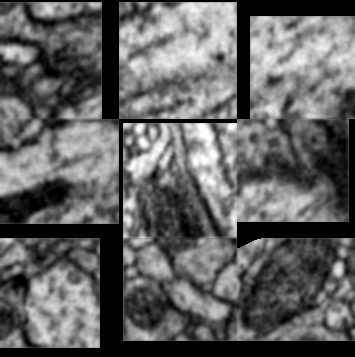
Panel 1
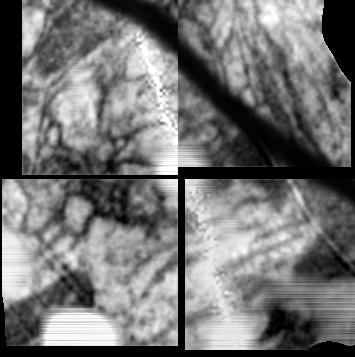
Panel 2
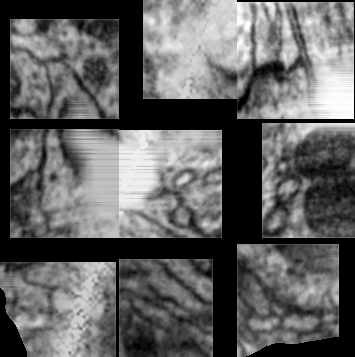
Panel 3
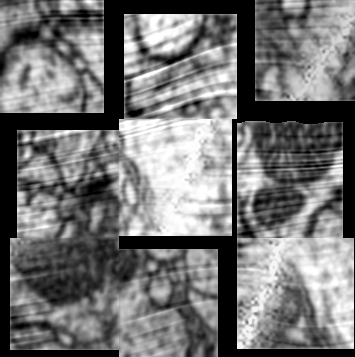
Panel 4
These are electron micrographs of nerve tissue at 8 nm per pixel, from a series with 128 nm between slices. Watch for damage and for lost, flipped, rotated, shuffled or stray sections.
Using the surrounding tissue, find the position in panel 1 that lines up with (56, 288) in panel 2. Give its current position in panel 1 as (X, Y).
(35, 187)

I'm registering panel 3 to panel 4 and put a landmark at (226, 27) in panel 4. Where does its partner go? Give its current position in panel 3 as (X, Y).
(271, 83)

